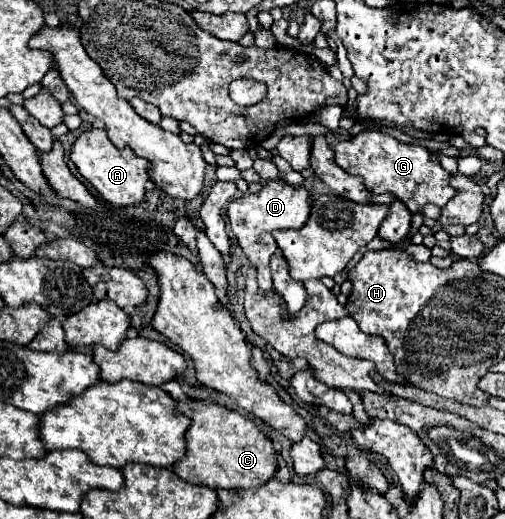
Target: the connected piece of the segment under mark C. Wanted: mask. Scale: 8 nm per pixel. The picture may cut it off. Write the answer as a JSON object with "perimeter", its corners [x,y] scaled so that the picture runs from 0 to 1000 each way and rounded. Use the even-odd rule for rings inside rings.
{"perimeter":[[[358,773],[354,792],[378,807],[378,823],[366,834],[370,877],[343,900],[343,908],[362,927],[374,927],[382,934],[422,938],[422,942],[489,942],[489,938],[509,942],[545,919],[552,896],[549,896],[541,854],[533,842],[525,842],[525,834],[513,830],[513,823],[497,807],[481,803],[469,792],[453,792],[438,780],[406,776],[406,773]]]}

